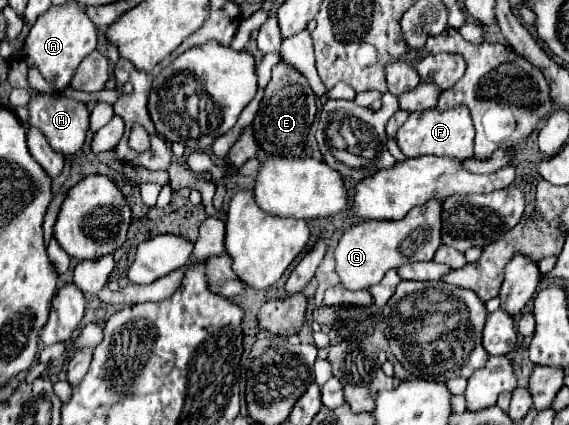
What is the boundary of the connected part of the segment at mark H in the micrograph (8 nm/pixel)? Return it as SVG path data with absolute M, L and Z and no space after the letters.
M38 95L28 103L30 109L30 125L38 127L50 147L62 155L72 155L82 149L88 133L88 109L84 103L74 101L74 99L62 99L62 97L52 97L52 95Z

